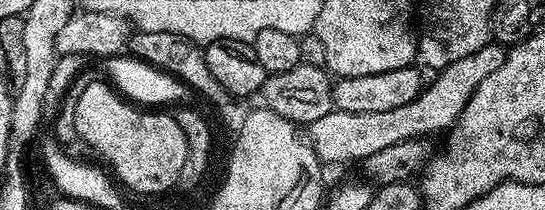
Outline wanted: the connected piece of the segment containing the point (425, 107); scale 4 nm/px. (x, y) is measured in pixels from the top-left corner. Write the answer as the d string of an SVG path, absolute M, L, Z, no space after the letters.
M490 43L479 48L471 55L447 65L435 77L429 86L410 103L402 107L394 107L391 111L342 111L333 108L331 113L322 115L314 124L307 126L306 137L318 159L328 167L331 165L348 165L351 161L363 163L374 151L383 151L386 147L394 147L394 143L415 141L430 137L438 131L445 132L455 124L472 98L478 85L492 75L504 62L505 48Z

